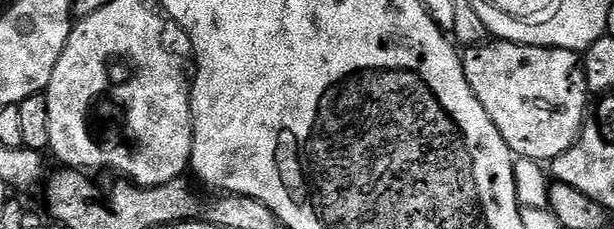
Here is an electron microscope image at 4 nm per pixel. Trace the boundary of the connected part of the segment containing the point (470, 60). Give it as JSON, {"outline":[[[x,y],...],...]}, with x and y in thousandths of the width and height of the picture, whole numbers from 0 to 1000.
{"outline":[[[793,175],[782,201],[761,214],[751,240],[751,258],[756,332],[769,402],[775,402],[775,437],[788,454],[795,524],[808,541],[832,672],[894,716],[935,638],[935,620],[948,581],[948,537],[958,511],[954,319],[948,306],[948,253],[936,223],[897,201],[855,201],[845,183]]]}

